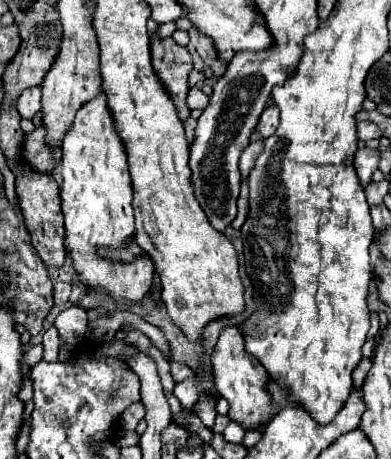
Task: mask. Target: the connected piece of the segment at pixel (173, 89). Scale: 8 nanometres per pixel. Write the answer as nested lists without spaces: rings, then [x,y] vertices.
[[[152,35],[150,49],[152,49],[152,67],[156,75],[162,81],[168,95],[172,97],[180,121],[186,121],[190,117],[190,107],[186,105],[186,93],[190,91],[188,77],[194,71],[192,57],[188,49],[172,41],[172,37],[160,39]]]

